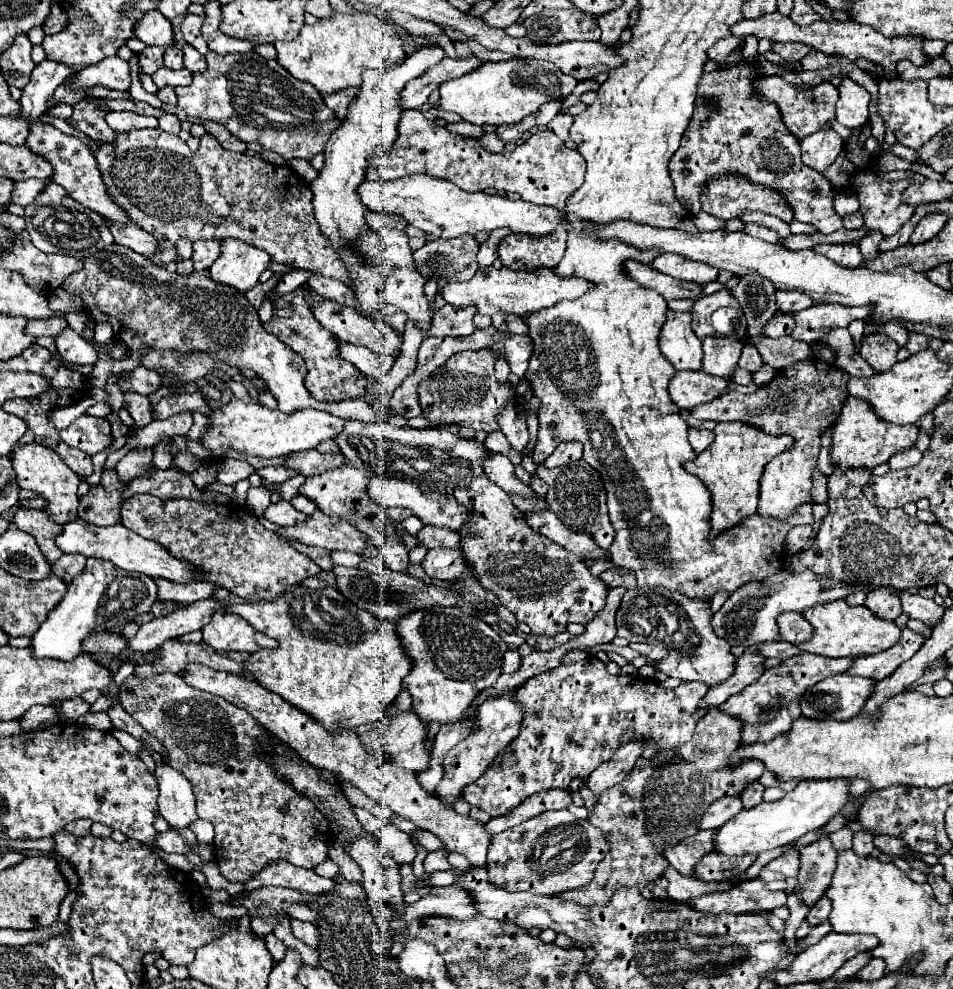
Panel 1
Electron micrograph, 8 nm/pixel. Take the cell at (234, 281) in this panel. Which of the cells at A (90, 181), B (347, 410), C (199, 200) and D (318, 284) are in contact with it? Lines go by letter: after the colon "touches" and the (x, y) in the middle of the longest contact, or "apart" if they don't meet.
A: apart
B: touches (223, 284)
C: touches (249, 244)
D: apart

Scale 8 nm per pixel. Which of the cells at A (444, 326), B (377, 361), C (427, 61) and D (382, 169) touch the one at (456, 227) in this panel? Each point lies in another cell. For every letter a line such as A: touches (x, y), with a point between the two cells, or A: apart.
A: apart
B: apart
C: touches (358, 195)
D: touches (432, 176)

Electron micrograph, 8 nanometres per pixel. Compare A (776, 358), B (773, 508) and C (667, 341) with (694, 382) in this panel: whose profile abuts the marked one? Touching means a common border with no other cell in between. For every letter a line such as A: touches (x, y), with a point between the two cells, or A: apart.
A: apart
B: touches (710, 401)
C: touches (688, 370)

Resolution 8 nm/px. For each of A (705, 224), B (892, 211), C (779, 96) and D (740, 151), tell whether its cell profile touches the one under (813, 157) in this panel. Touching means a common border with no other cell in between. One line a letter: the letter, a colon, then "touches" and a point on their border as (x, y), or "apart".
A: apart
B: touches (835, 158)
C: touches (815, 130)
D: touches (804, 163)

